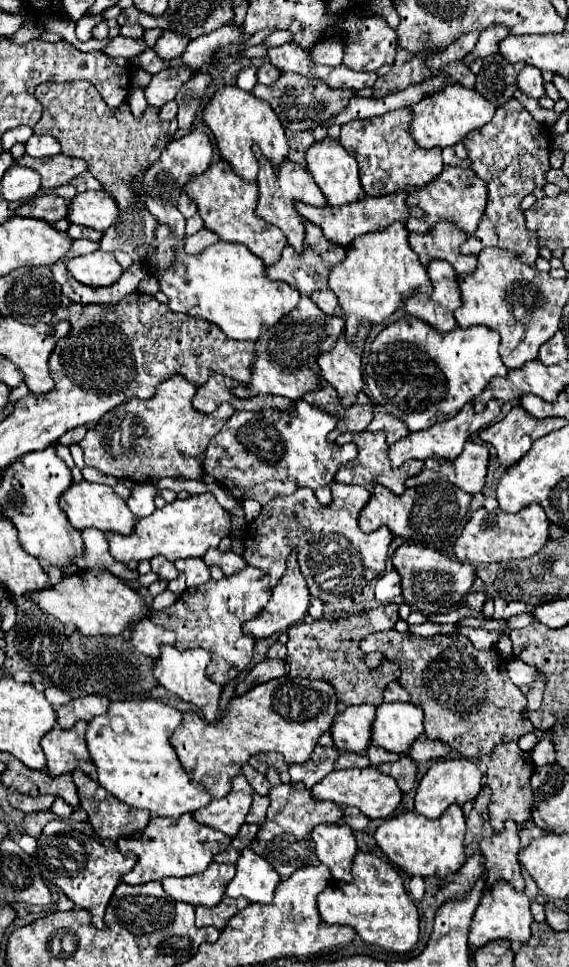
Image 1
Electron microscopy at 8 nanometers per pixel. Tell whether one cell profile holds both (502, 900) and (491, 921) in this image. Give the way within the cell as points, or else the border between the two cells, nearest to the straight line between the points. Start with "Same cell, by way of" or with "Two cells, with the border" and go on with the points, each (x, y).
Same cell, by way of (495, 911)

